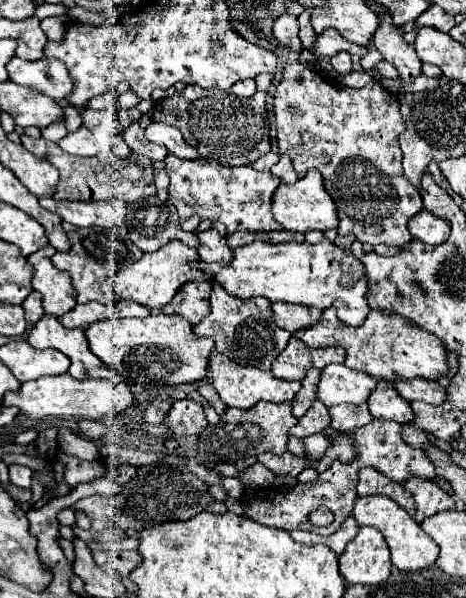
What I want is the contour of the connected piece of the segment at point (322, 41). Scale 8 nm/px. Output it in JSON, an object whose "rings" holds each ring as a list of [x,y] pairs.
{"rings":[[[334,29],[318,35],[318,39],[316,39],[316,55],[318,57],[334,57],[340,51],[348,51],[350,55],[358,55],[358,57],[366,55],[364,47],[358,47],[356,43],[350,43],[350,41],[342,39],[338,35],[338,31],[334,31]]]}

